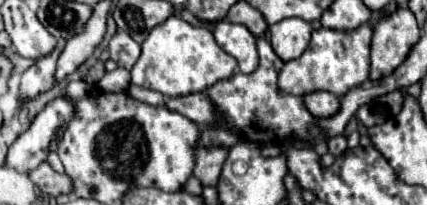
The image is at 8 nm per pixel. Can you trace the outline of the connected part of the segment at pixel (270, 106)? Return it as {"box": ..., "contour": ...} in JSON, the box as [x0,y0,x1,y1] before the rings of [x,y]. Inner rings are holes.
{"box":[200,37,328,155],"contour":[[[258,37],[256,45],[258,45],[258,55],[260,55],[260,65],[254,73],[232,75],[228,79],[214,83],[210,89],[206,89],[206,95],[216,103],[216,109],[226,117],[226,123],[234,127],[236,131],[230,131],[226,127],[202,129],[200,147],[214,147],[214,145],[232,147],[238,143],[238,135],[240,139],[258,141],[258,143],[282,143],[292,137],[304,137],[312,141],[312,147],[318,155],[324,155],[328,151],[326,141],[320,137],[318,127],[314,127],[314,117],[304,107],[302,97],[288,95],[280,91],[278,87],[278,73],[282,71],[284,61],[274,53],[272,45],[264,37]]]}

